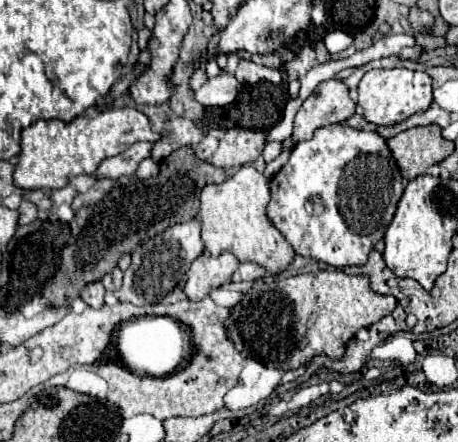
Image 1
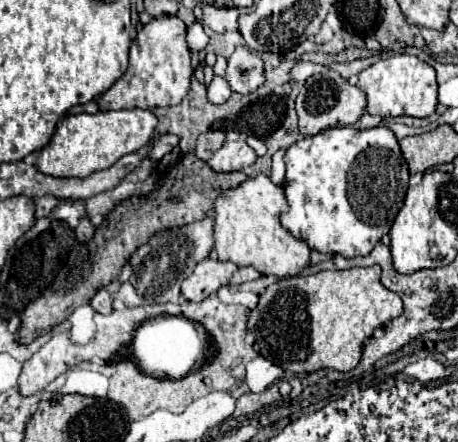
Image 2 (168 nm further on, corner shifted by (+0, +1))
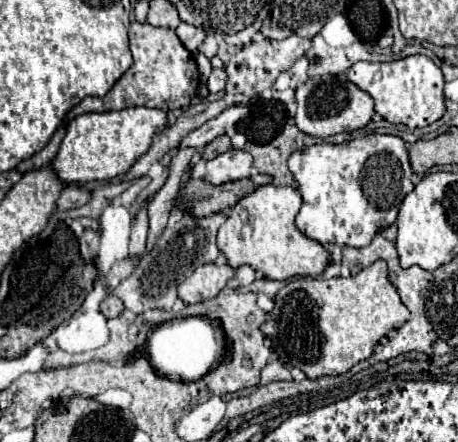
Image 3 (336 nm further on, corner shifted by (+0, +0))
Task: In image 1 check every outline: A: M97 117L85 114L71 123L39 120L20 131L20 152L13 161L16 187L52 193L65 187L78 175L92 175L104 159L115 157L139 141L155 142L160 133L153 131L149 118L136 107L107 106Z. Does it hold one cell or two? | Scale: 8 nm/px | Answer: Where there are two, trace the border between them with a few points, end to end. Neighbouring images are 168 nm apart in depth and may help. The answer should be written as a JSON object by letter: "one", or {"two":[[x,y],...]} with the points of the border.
{"A":"one"}

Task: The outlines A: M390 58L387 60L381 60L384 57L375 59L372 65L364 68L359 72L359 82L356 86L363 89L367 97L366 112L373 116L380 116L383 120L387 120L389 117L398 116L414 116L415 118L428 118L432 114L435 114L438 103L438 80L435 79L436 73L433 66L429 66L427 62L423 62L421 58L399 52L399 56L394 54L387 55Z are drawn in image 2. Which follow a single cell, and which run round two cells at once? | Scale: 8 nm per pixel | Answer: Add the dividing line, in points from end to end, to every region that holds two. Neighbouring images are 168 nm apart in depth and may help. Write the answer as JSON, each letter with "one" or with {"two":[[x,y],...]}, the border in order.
{"A":"one"}

